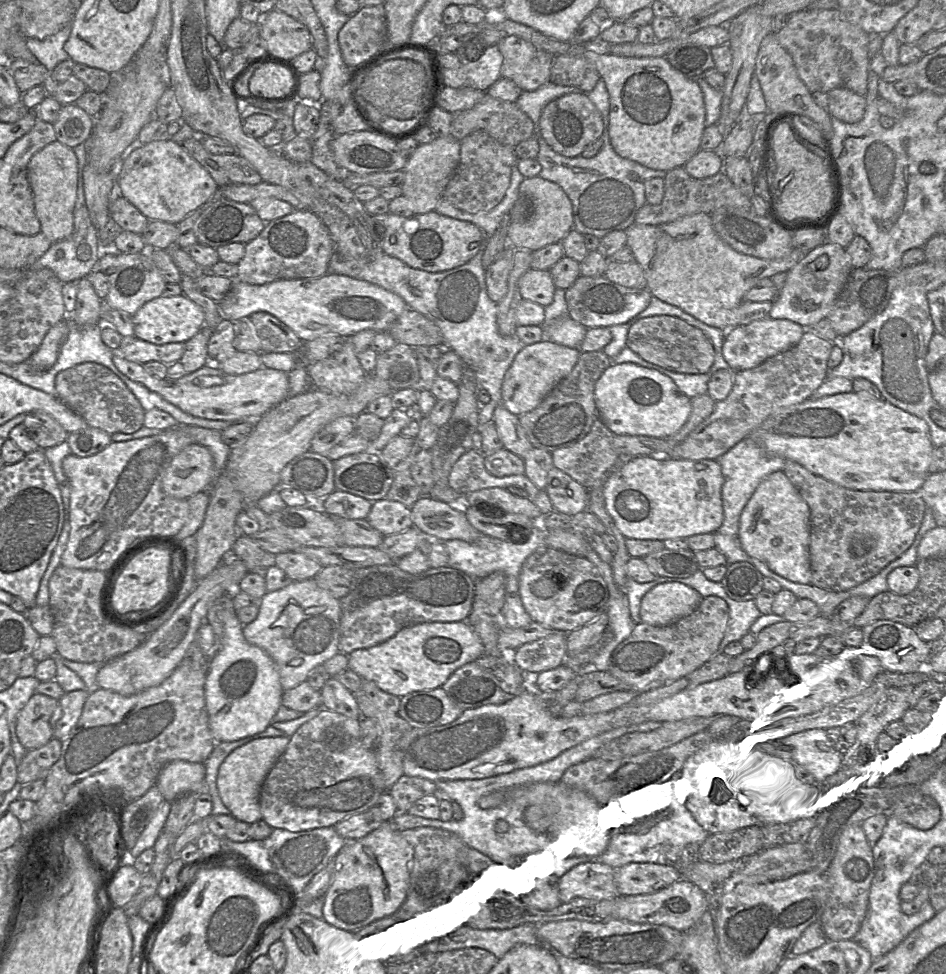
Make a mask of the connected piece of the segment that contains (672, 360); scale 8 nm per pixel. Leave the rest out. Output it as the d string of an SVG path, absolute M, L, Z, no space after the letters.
M654 315L636 321L629 329L627 346L644 360L677 373L709 373L715 360L713 344L702 330L669 315Z

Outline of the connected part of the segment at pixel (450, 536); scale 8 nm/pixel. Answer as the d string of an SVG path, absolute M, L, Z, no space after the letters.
M429 495L420 497L411 507L413 527L427 534L434 541L463 540L473 543L481 536L486 536L476 530L467 520L464 508L450 505L433 499Z

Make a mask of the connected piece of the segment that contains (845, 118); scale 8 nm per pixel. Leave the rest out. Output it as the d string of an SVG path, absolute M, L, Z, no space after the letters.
M835 88L828 93L827 111L831 117L848 124L859 122L866 110L866 98L847 88Z

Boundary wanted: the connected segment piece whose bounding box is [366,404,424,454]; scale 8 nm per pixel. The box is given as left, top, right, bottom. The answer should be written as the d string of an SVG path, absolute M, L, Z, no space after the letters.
M417 404L395 408L385 419L380 435L372 440L366 452L379 454L388 442L399 435L402 429L411 421L420 421L424 415Z

